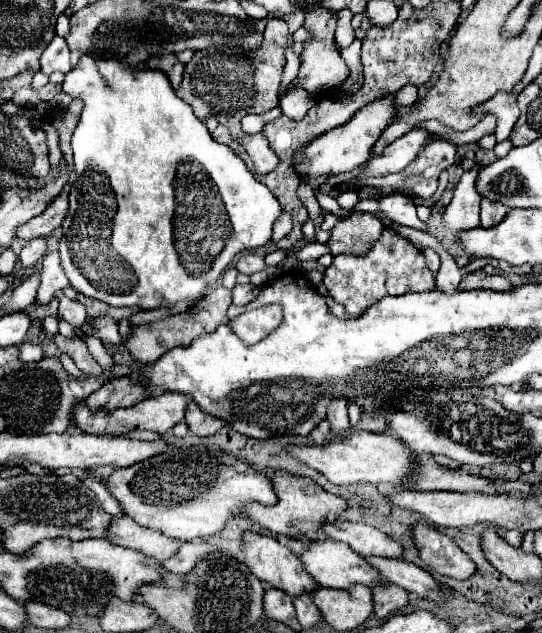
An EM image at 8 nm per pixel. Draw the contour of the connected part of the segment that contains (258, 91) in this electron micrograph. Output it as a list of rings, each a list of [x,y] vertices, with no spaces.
[[[272,17],[272,19],[268,19],[266,31],[264,31],[264,43],[256,51],[242,51],[241,47],[233,49],[227,46],[208,47],[208,49],[196,51],[194,57],[190,59],[190,63],[186,63],[186,71],[184,71],[186,75],[184,75],[184,79],[180,83],[180,87],[176,89],[178,97],[182,101],[186,101],[194,109],[194,115],[198,119],[206,121],[208,117],[216,117],[218,123],[224,123],[234,131],[231,132],[232,136],[243,145],[246,145],[246,151],[254,161],[255,172],[259,175],[274,170],[278,165],[278,159],[272,153],[272,149],[270,149],[268,141],[262,132],[257,134],[240,132],[240,119],[244,115],[248,115],[248,113],[262,113],[262,111],[270,111],[272,107],[276,107],[276,91],[278,91],[278,85],[280,85],[280,79],[282,79],[284,53],[286,53],[288,45],[290,45],[290,31],[288,31],[286,21],[280,19],[280,17]]]

